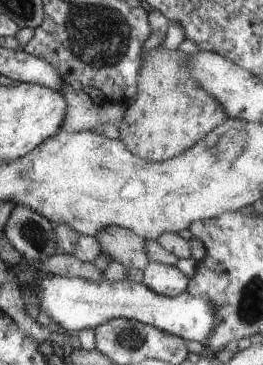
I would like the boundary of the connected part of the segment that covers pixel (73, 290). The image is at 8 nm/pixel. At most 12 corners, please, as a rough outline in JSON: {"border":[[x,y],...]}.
{"border":[[49,276],[41,311],[71,333],[114,318],[205,347],[215,303],[128,279]]}

